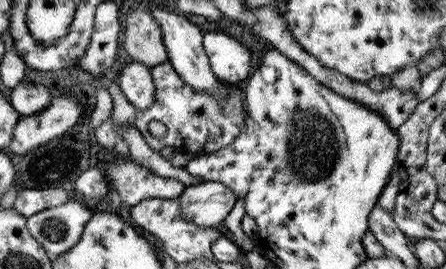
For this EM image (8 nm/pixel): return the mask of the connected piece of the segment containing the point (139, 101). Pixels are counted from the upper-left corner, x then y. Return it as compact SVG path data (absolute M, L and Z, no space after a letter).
M131 61L121 69L117 77L125 98L135 105L137 110L144 110L153 103L155 85L150 67L139 61Z

